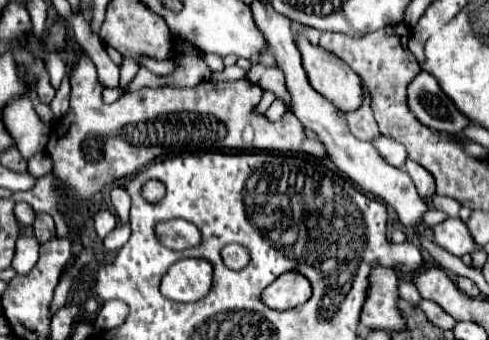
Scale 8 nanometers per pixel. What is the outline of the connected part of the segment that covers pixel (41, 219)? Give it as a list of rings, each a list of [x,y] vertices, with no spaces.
[[[45,212],[37,214],[35,216],[35,224],[33,224],[33,230],[35,230],[35,236],[39,238],[39,242],[47,242],[51,238],[55,238],[55,224],[53,224],[53,218]]]

